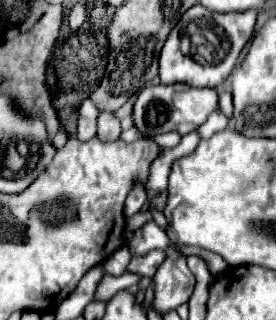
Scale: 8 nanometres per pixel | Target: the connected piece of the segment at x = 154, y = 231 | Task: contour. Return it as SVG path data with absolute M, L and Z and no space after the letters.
M148 222L146 226L142 226L140 230L134 232L134 236L130 238L128 250L130 250L132 256L144 256L150 250L166 249L170 245L172 245L172 242L166 236L166 232L160 230L156 226L156 222Z

